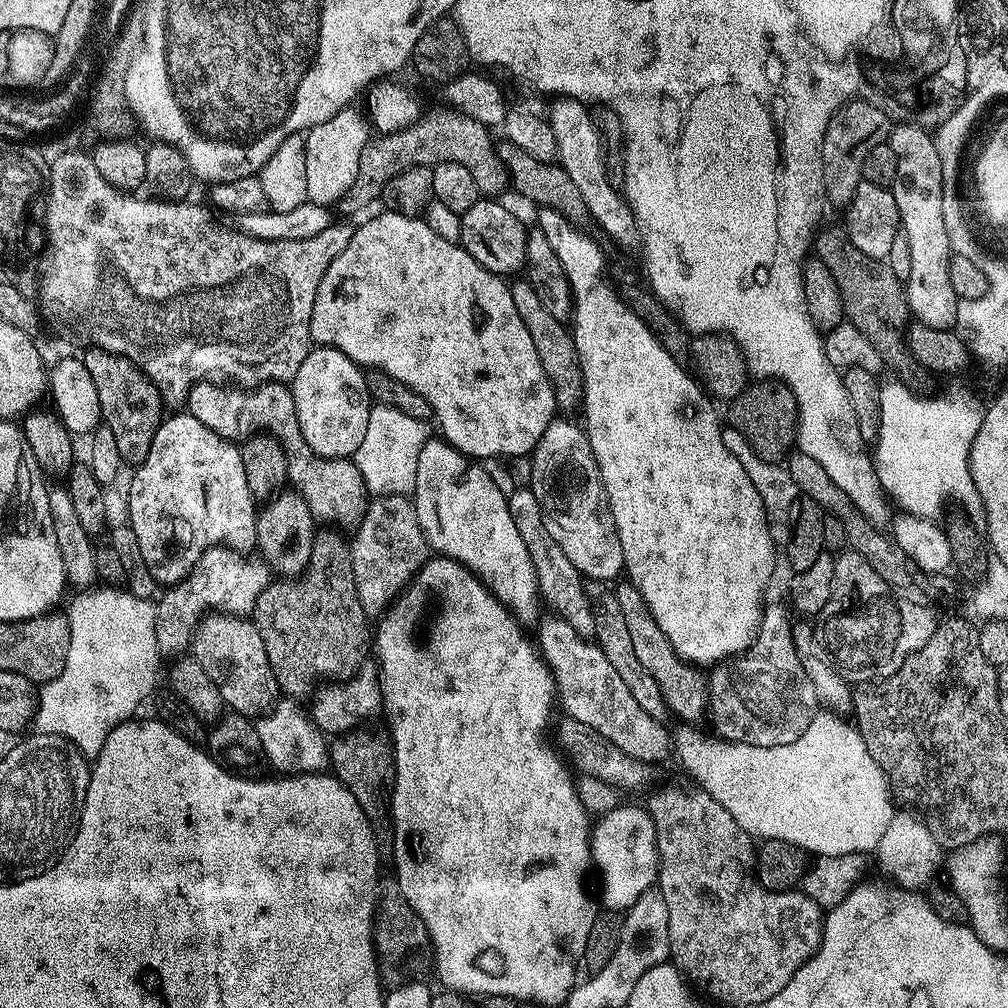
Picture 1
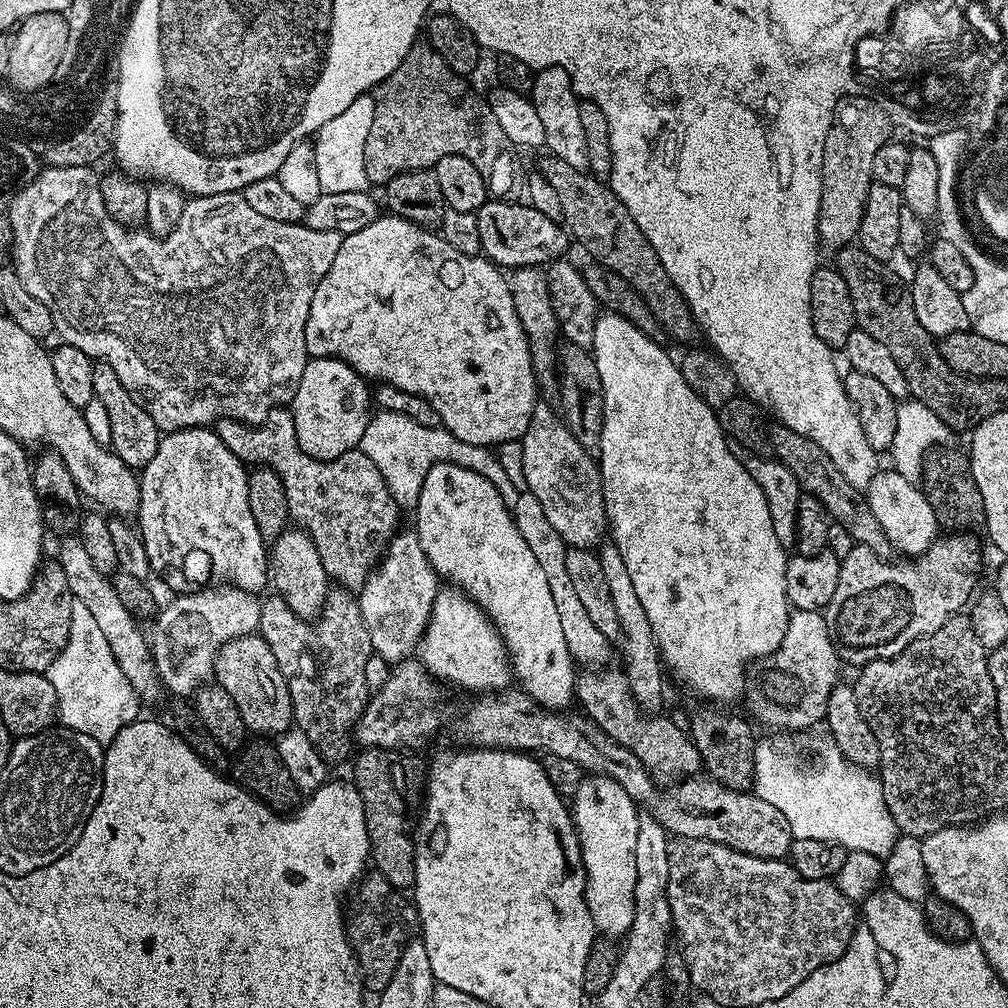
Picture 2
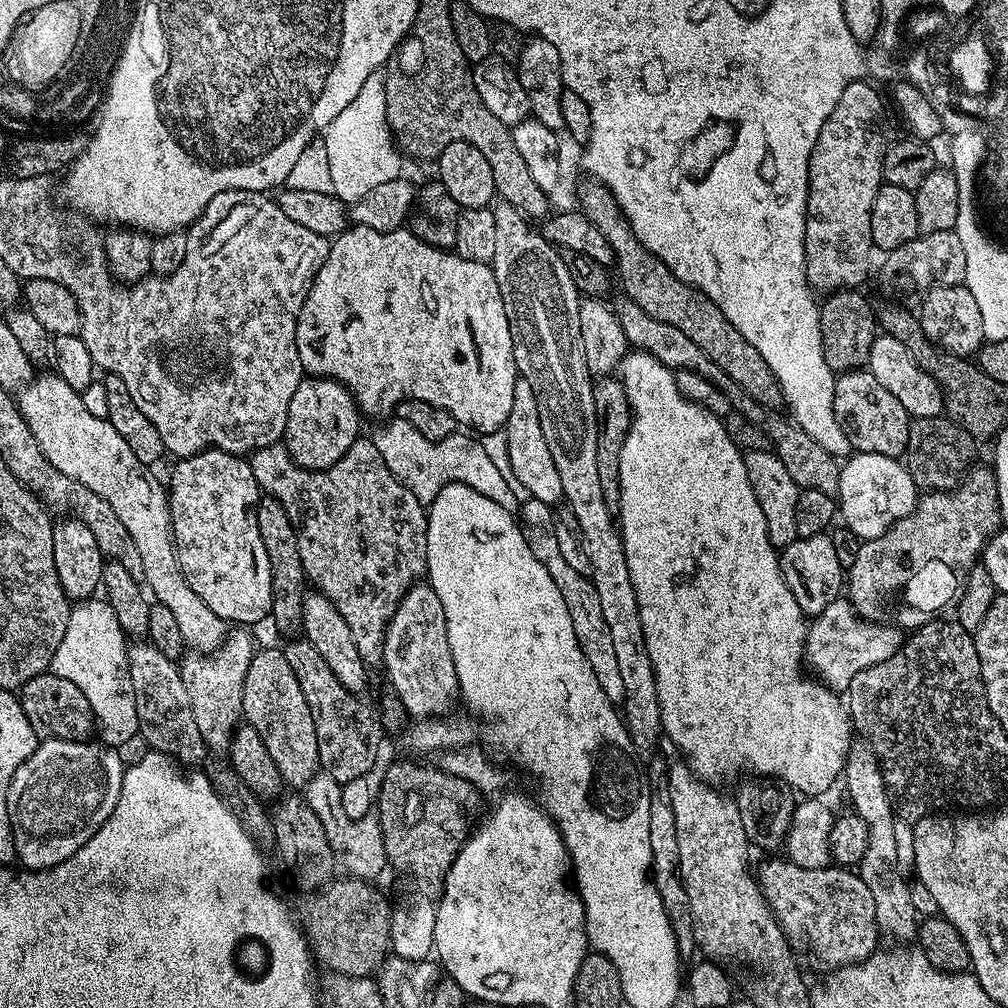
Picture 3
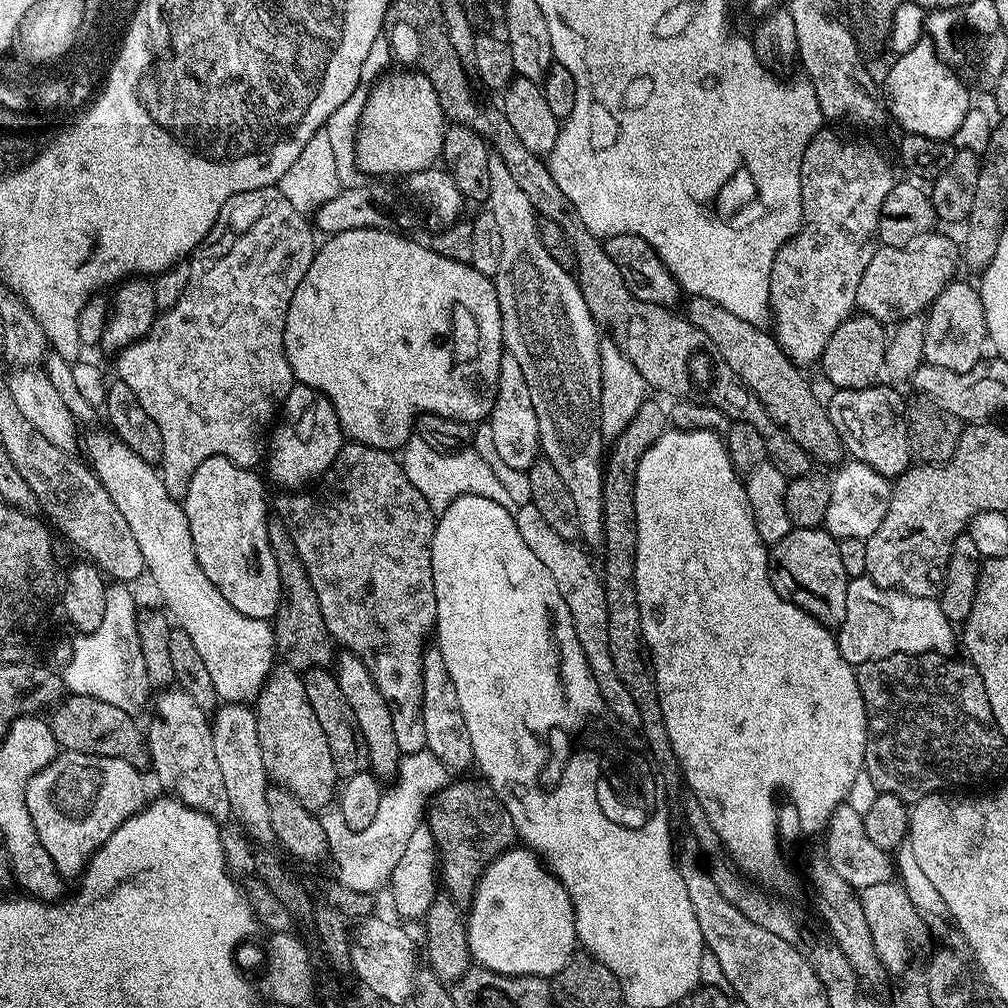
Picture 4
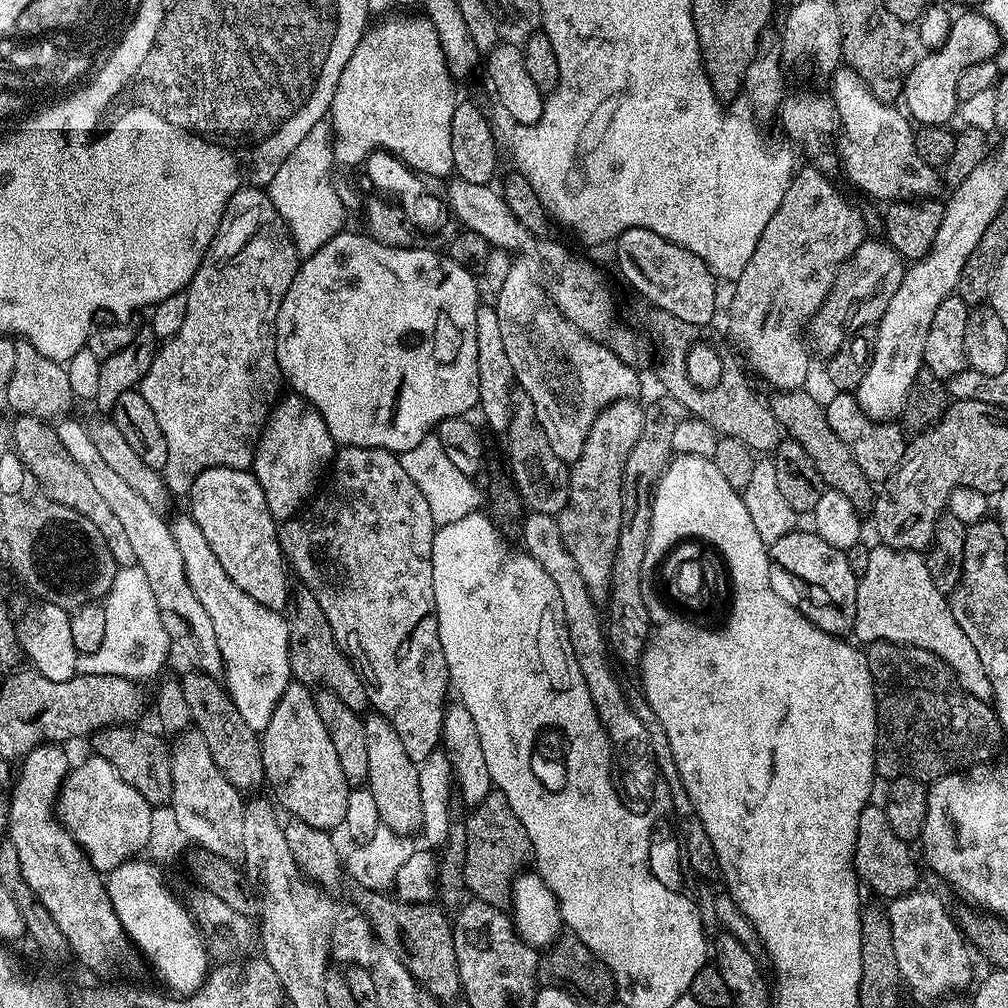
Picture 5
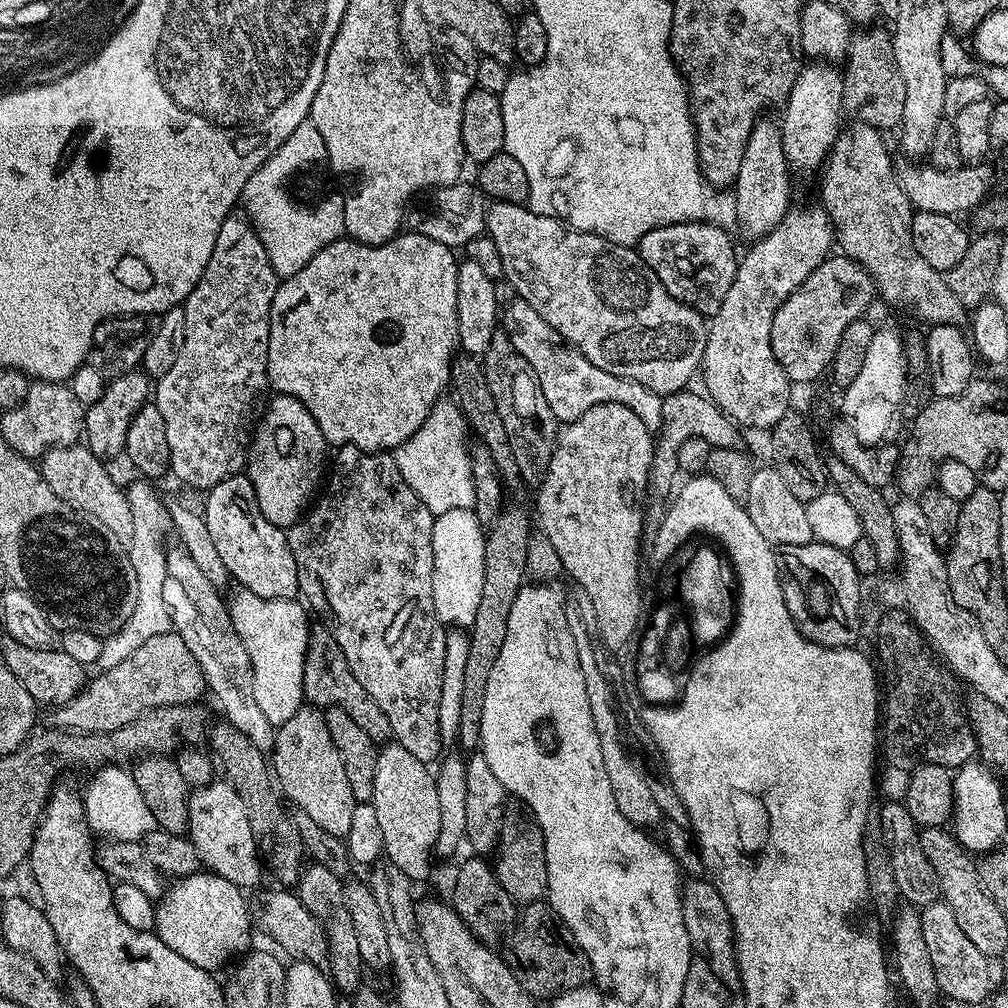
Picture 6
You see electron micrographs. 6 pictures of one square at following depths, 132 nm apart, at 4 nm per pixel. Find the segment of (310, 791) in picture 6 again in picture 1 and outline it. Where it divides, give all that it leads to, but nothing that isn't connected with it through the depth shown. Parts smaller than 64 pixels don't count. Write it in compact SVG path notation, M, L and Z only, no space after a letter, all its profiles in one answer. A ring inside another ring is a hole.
M209 611L200 617L192 633L191 655L210 674L210 682L218 686L225 705L233 712L241 712L249 718L259 718L271 709L278 699L274 670L270 670L270 658L266 658L266 646L262 646L262 634L258 634L251 619L233 616L230 612Z

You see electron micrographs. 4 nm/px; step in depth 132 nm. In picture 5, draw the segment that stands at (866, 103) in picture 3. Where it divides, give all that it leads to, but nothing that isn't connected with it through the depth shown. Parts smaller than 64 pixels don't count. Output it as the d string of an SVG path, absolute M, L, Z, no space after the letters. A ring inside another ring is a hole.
M808 166L812 168L801 167L795 173L794 179L790 187L786 190L786 198L782 198L782 206L778 206L778 210L774 214L774 218L770 218L770 222L766 222L766 230L762 230L762 238L758 238L758 246L754 250L754 254L750 257L750 262L746 262L746 270L742 270L742 274L734 282L736 288L732 292L732 309L728 312L728 332L732 335L731 343L744 351L744 356L748 359L747 367L757 372L766 383L776 392L794 392L805 387L804 384L808 380L808 352L810 348L806 340L806 329L810 323L810 318L815 316L816 311L824 305L824 300L830 294L830 290L836 281L836 275L840 273L842 265L854 254L854 250L858 250L858 246L864 243L866 233L864 233L864 216L844 197L844 192L827 176L827 171L821 170L816 166Z

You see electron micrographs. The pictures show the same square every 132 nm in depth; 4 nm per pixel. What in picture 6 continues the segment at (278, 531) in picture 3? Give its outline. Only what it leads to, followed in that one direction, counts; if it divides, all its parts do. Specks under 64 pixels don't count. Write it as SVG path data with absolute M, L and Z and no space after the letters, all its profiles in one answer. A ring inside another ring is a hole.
M320 624L311 625L308 637L308 653L304 663L305 701L321 710L329 708L346 710L346 714L350 714L350 718L354 718L354 722L358 722L358 727L366 730L366 734L370 734L372 740L391 741L390 718L382 714L382 706L378 706L378 702L374 702L374 698L366 694L362 682L354 678L354 670L350 670L350 662L346 662L346 654L342 654L338 642L332 637L331 627Z

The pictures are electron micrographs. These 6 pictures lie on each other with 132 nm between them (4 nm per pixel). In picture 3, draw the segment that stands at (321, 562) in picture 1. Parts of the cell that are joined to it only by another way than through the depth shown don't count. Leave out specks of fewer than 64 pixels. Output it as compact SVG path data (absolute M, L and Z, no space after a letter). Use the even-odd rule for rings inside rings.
M306 638L289 640L292 641L283 645L282 650L286 654L286 662L290 662L290 670L294 670L294 678L298 678L298 686L302 686L302 694L306 694L306 706L310 706L310 714L314 718L320 768L342 786L354 782L354 778L368 776L380 756L380 743L386 737L377 709L363 704L357 693L346 690L346 686L334 678L334 670L326 666L322 654L314 650L310 641Z

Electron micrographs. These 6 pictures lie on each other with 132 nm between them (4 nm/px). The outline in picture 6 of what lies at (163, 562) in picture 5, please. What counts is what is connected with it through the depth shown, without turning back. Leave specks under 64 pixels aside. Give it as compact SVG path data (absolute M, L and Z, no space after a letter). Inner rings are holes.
M181 546L169 547L166 552L166 580L162 582L162 602L172 616L172 627L186 642L186 650L194 654L204 675L207 691L224 711L223 719L232 724L239 732L246 734L254 746L261 750L271 749L276 741L276 728L268 721L266 714L258 710L252 693L252 677L246 646L232 625L228 605L221 589L210 584L209 579L198 570L197 563Z

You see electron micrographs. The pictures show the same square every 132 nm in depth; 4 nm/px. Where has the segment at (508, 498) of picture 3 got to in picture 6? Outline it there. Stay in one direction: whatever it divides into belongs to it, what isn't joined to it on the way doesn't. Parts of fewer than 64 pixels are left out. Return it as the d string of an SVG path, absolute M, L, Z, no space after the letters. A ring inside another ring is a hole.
M442 398L430 410L426 422L406 442L402 442L394 450L398 470L402 470L402 478L406 478L410 490L422 498L426 510L430 510L433 517L446 514L446 510L475 509L474 482L470 474L470 429L459 405L451 399Z

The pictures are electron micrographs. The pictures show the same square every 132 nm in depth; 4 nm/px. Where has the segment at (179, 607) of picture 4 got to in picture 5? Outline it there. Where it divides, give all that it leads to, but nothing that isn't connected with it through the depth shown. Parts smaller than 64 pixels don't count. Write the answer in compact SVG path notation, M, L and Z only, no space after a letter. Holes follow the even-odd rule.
M191 515L171 517L170 527L182 553L182 566L186 566L186 582L190 590L194 590L198 602L202 602L206 614L210 614L210 622L214 622L214 638L218 638L218 650L224 663L223 683L246 726L257 734L263 733L264 728L270 726L270 714L274 714L278 698L282 698L292 680L287 619L273 608L254 602L246 590L230 582L230 574L226 574L222 562L214 558L210 542L206 542Z

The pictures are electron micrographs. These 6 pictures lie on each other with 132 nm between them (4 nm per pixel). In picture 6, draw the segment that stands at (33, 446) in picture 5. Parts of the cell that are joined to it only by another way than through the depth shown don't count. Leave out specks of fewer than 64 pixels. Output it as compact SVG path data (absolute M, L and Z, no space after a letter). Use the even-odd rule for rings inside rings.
M77 442L62 444L49 448L43 456L39 457L38 467L46 486L66 502L66 506L74 506L74 510L90 514L118 538L126 546L134 538L134 514L130 514L130 502L125 489L116 485L114 477L108 473L109 465L98 459L87 446Z

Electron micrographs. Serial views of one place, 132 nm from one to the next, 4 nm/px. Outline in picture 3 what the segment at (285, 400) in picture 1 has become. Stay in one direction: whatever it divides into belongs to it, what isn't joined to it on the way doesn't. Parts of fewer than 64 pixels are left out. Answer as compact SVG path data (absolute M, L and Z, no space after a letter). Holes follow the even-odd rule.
M371 438L356 439L350 446L350 450L346 450L344 457L338 462L334 462L334 466L323 468L317 472L309 472L306 468L299 468L294 462L294 458L290 458L290 454L282 442L256 449L247 457L247 461L254 474L254 482L258 482L261 493L278 498L278 502L282 502L282 510L286 510L286 514L296 531L298 558L302 558L304 575L310 581L311 587L315 591L321 592L326 598L330 598L330 602L334 602L334 610L338 610L338 614L342 614L346 626L350 626L350 630L354 634L358 654L362 654L364 663L369 666L379 665L384 659L384 632L388 628L394 610L400 605L400 599L407 594L409 588L417 583L428 570L428 563L426 562L428 514L425 505L420 504L418 498L414 498L414 494L410 494L410 490L406 490L406 486L402 486L402 482L398 482L398 478L394 478L394 474L390 474L390 466L386 466L386 462L382 462L382 454L378 454L378 446L374 446Z

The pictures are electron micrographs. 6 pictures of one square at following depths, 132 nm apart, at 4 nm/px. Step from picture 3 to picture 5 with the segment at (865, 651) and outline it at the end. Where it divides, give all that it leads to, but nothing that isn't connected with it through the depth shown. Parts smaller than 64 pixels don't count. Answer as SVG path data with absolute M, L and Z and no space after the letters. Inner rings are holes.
M883 542L877 545L870 547L866 574L856 582L855 639L865 640L868 646L889 640L892 644L911 644L914 648L930 650L930 654L951 666L960 677L960 685L974 694L974 698L991 701L992 687L986 666L982 666L978 650L974 650L970 638L966 638L962 626L958 626L949 597L934 586L925 557L907 548L889 548Z

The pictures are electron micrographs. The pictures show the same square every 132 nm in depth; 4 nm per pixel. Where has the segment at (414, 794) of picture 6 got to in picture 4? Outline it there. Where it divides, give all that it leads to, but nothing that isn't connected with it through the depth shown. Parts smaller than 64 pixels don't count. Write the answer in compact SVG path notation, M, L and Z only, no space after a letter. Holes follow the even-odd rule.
M347 650L341 651L335 657L334 671L342 695L345 696L346 702L350 702L354 718L358 718L358 730L362 730L362 738L366 738L368 766L372 775L384 782L391 781L398 770L402 754L398 750L397 740L394 739L394 718L390 718L390 706L386 698L382 698L378 682L374 682L370 670L366 670L366 662L362 662L362 658Z

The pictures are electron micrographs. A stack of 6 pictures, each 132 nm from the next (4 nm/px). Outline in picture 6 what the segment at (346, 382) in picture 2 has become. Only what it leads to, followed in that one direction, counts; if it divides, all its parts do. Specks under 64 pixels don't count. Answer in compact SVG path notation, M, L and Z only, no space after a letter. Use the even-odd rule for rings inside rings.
M276 394L271 398L273 400L267 401L260 419L256 422L252 443L248 446L246 475L254 486L254 494L258 498L258 507L262 509L262 514L274 526L287 530L305 515L310 501L317 495L322 484L322 477L326 472L324 451L329 451L330 445L325 440L322 430L318 430L318 422L314 422L310 410L306 410L306 406L302 402L298 402L295 396Z

